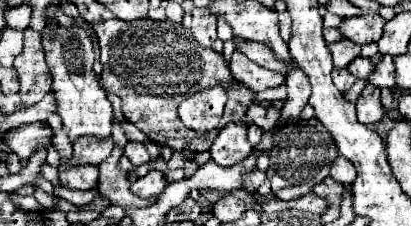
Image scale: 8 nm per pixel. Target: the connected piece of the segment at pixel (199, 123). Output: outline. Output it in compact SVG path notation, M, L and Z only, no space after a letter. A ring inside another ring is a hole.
M212 86L186 98L178 108L178 116L186 128L196 132L208 132L218 128L224 104L226 104L226 88Z

